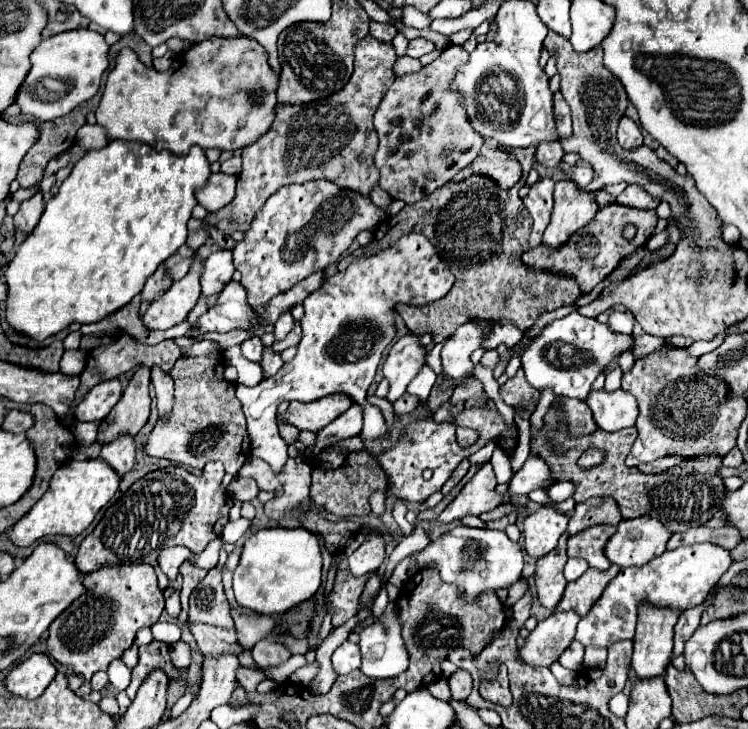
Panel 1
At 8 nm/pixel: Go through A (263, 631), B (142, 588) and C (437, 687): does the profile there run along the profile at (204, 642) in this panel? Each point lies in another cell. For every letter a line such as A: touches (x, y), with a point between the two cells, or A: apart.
A: touches (238, 640)
B: apart
C: apart

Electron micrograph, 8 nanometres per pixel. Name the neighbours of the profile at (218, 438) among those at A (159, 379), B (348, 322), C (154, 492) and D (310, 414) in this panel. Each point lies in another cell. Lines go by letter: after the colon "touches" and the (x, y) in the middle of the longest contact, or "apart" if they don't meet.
A: touches (172, 396)
B: touches (244, 418)
C: touches (216, 460)
D: apart

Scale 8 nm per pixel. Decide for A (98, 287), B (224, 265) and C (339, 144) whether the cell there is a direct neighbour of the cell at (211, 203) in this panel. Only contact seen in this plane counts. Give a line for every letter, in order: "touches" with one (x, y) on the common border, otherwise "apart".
A: touches (201, 187)
B: apart
C: touches (231, 200)

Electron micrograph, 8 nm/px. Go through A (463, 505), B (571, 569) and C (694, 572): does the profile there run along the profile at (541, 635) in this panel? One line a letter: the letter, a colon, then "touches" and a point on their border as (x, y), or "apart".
A: apart
B: apart
C: touches (576, 627)

